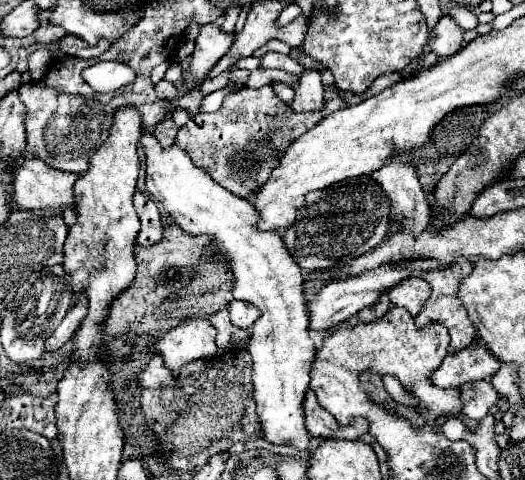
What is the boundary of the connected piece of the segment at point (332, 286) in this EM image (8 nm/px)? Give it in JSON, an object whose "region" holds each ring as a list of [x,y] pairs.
{"region":[[[406,261],[402,267],[390,267],[390,265],[382,265],[378,269],[354,275],[354,277],[346,277],[346,279],[338,279],[328,283],[318,297],[308,303],[308,317],[310,317],[310,329],[314,331],[328,331],[334,329],[338,323],[346,321],[350,315],[356,315],[358,311],[362,311],[364,307],[372,307],[382,293],[390,291],[394,285],[410,279],[410,277],[422,277],[424,273],[432,271],[432,269],[446,269],[446,263],[438,263],[438,261]]]}

